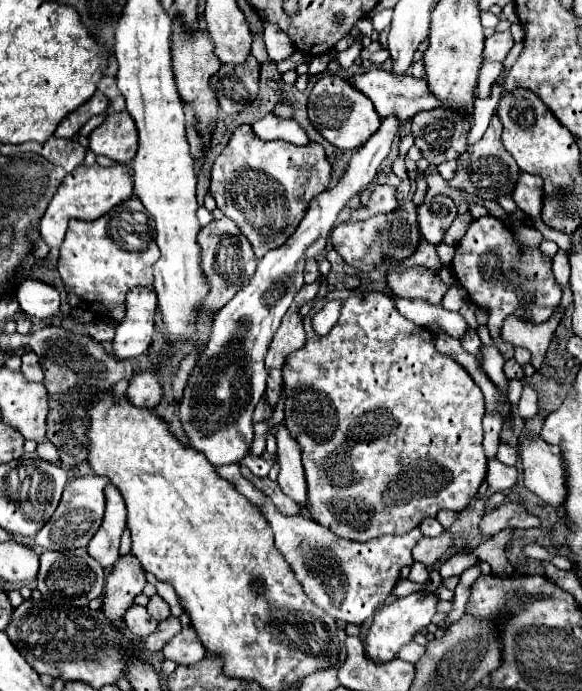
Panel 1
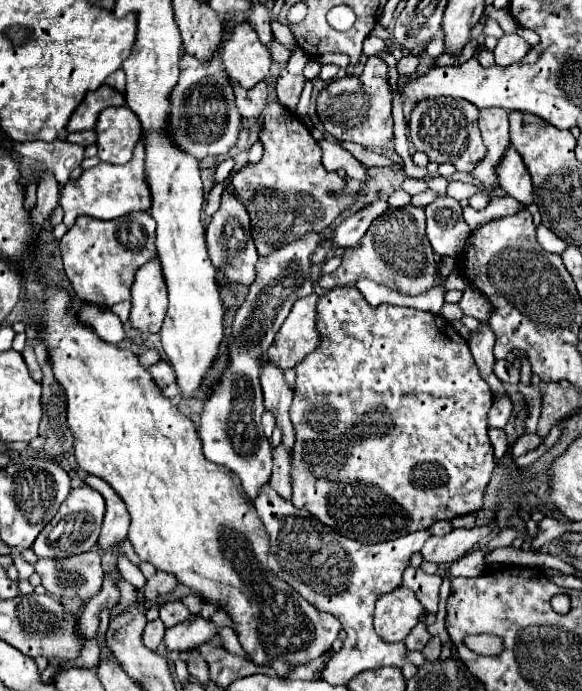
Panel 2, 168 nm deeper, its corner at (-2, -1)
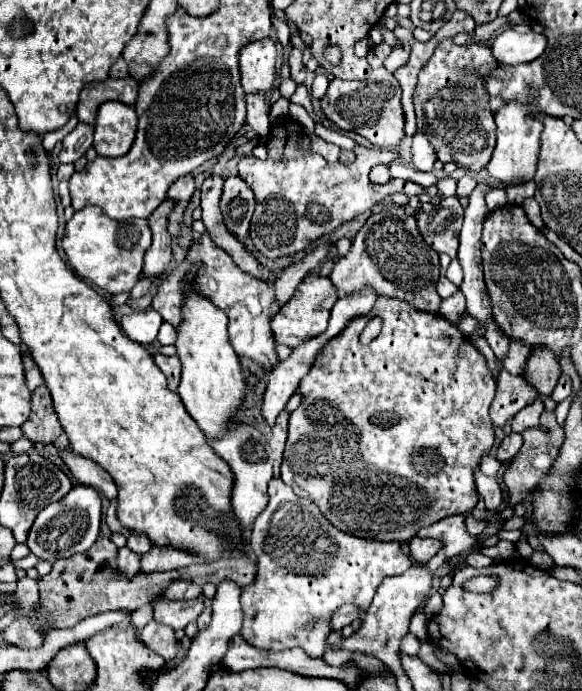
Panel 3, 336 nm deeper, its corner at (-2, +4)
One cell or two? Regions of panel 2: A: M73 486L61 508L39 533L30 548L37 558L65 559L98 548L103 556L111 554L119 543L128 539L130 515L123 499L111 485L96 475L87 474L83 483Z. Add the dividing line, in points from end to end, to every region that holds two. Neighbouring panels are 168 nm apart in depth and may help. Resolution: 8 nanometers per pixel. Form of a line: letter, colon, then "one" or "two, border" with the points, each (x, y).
A: two, border (83, 483), (94, 488), (105, 503), (96, 547)

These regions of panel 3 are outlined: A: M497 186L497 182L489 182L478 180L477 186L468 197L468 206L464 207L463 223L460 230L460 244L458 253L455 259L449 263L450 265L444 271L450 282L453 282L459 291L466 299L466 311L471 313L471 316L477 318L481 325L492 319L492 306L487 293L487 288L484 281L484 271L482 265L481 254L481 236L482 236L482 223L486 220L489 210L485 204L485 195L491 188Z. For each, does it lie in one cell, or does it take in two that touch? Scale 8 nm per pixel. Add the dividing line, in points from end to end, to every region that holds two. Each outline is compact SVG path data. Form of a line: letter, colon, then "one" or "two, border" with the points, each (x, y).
A: two, border (456, 257), (463, 273), (459, 287)

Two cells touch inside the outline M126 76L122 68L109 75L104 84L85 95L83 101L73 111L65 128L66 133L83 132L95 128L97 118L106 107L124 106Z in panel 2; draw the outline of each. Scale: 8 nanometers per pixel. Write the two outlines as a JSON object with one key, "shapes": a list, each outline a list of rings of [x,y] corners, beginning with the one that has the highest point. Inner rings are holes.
{"shapes":[[[[119,68],[118,71],[114,71],[109,75],[108,79],[104,82],[104,85],[115,89],[115,92],[120,92],[124,94],[126,91],[126,76],[122,68]]],[[[102,85],[99,89],[85,95],[83,101],[73,111],[65,128],[66,133],[83,132],[95,128],[97,118],[106,107],[124,106],[124,94]]]]}

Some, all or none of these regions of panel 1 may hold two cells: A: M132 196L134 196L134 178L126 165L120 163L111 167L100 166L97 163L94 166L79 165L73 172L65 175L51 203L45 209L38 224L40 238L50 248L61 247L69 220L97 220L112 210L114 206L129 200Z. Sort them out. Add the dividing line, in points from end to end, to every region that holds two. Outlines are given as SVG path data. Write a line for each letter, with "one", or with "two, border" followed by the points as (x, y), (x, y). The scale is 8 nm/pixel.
A: one

